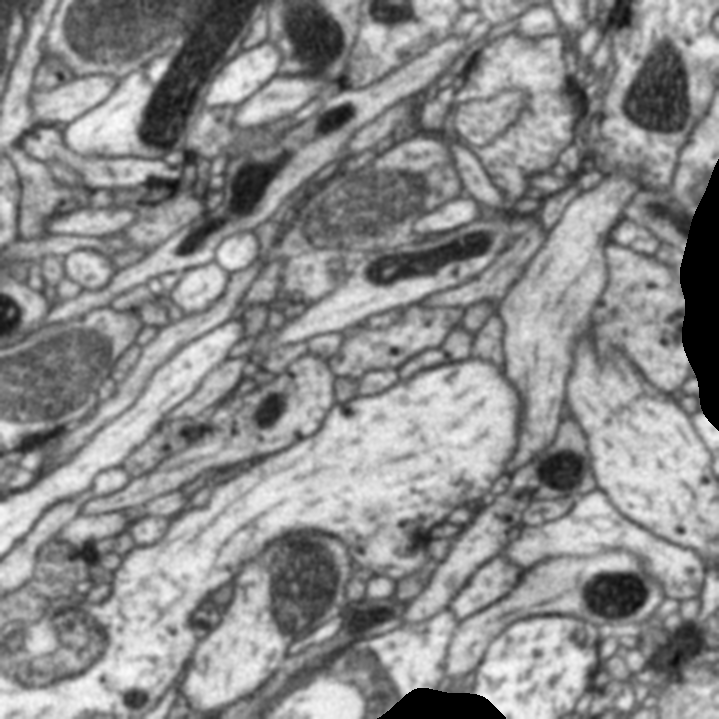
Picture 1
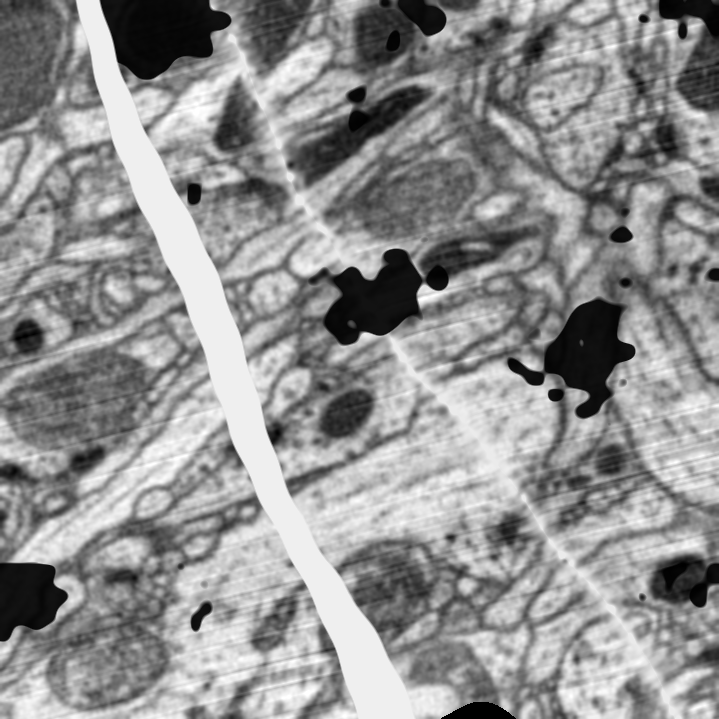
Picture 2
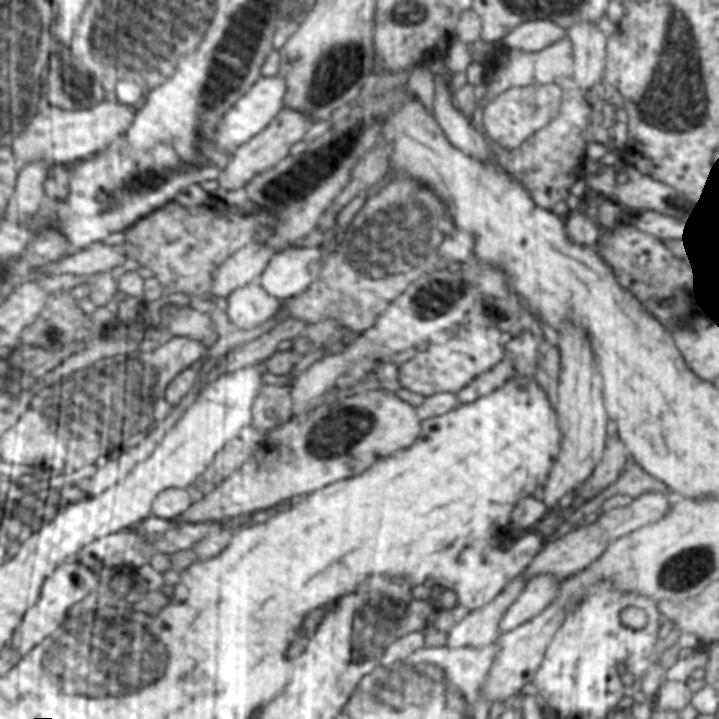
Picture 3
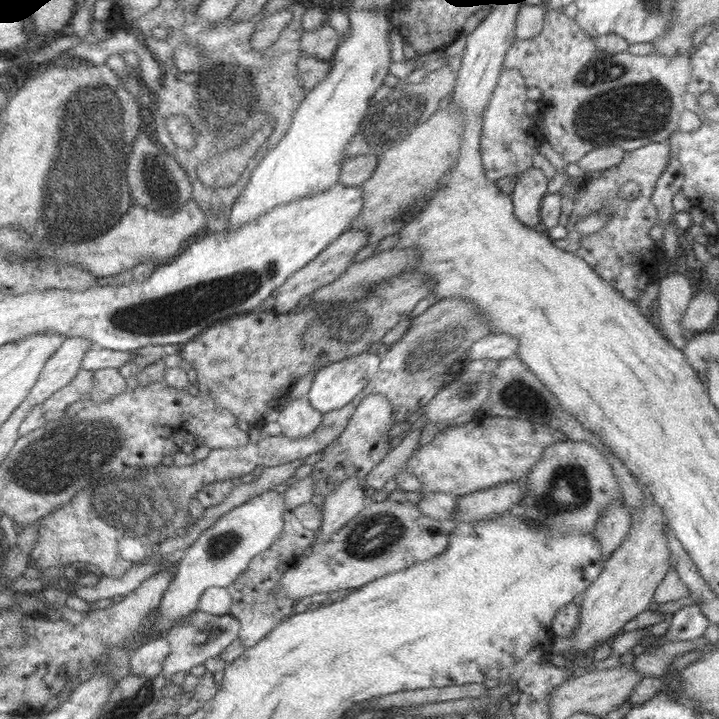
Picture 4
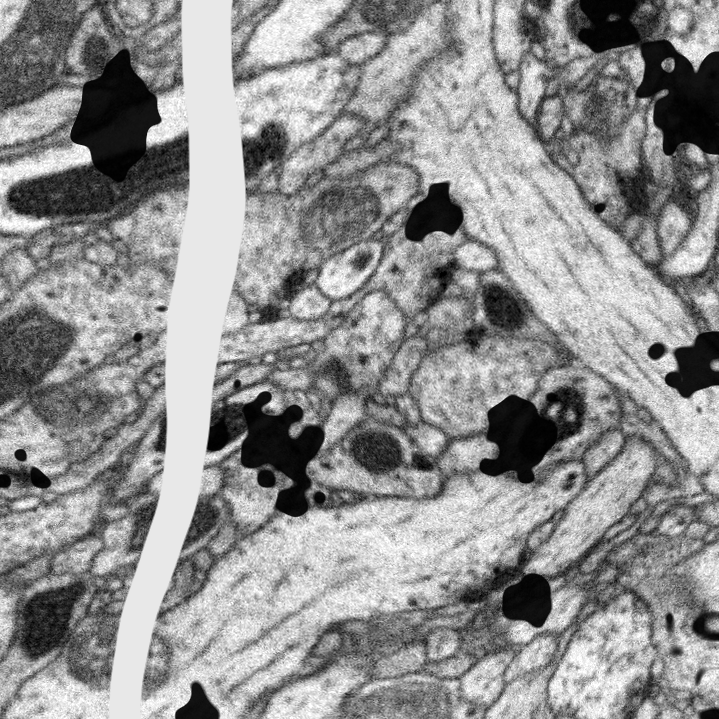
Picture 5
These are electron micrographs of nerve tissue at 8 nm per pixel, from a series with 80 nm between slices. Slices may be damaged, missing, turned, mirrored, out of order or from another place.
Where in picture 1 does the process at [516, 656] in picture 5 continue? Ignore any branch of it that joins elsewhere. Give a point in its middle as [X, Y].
[494, 580]

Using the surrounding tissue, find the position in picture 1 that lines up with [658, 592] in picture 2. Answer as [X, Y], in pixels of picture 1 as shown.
[603, 605]

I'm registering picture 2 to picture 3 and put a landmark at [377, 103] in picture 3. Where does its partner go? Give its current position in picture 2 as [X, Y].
[421, 79]

